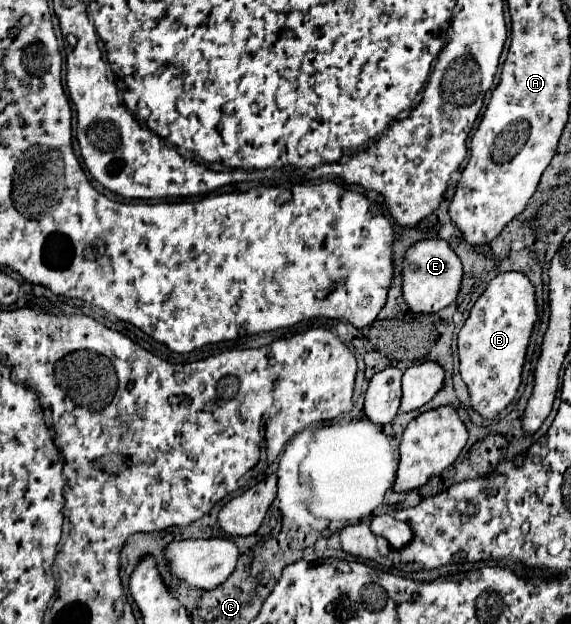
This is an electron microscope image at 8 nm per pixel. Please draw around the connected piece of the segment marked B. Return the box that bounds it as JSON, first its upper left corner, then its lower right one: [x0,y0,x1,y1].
[457,271,537,419]

